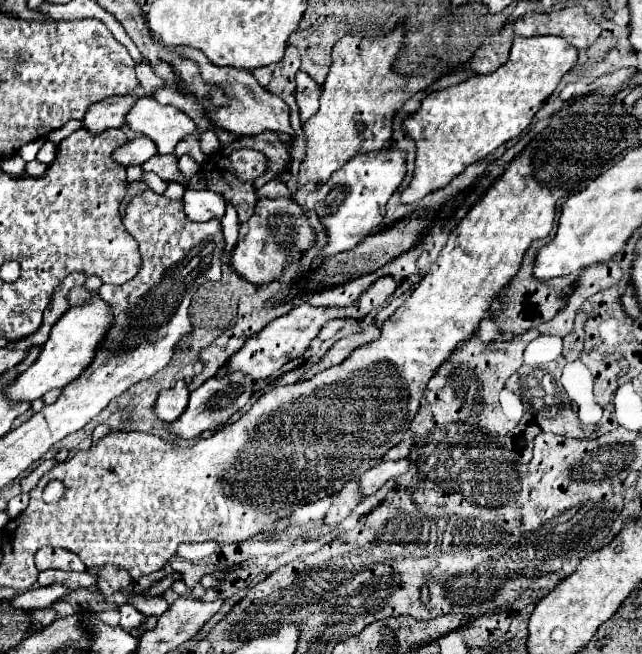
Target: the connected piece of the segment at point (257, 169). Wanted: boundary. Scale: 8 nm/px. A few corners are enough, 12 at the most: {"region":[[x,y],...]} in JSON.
{"region":[[236,149],[208,155],[206,187],[234,205],[240,223],[258,201],[254,181],[264,153]]}

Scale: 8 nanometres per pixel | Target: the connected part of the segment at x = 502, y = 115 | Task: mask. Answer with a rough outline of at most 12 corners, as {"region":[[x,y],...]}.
{"region":[[564,37],[428,93],[402,201],[518,137],[574,69]]}

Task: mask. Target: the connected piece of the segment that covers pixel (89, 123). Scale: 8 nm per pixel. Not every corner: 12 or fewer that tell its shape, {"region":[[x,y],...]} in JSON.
{"region":[[118,95],[90,105],[82,129],[100,135],[122,127],[136,95]]}

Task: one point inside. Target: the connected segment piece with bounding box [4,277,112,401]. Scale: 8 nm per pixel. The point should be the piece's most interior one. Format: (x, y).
(73, 341)

